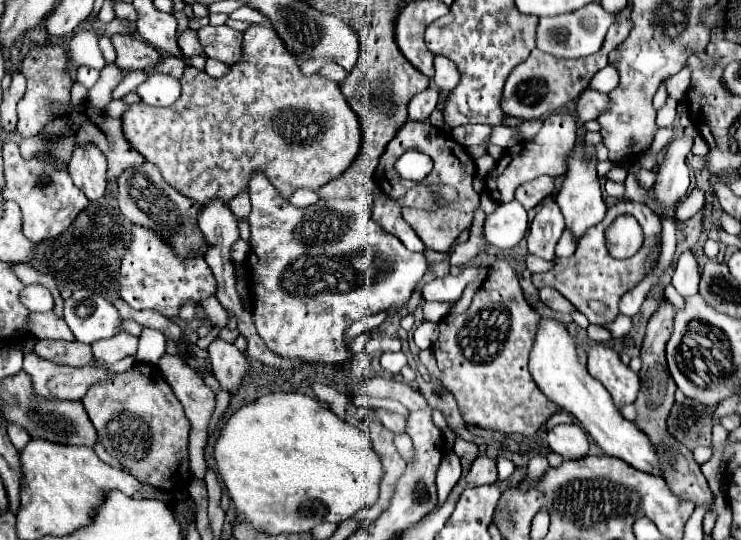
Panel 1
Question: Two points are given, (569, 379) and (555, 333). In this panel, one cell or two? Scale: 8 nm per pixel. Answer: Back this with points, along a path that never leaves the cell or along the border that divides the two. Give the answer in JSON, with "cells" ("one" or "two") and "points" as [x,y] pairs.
{"cells":"one","points":[[561,357]]}

